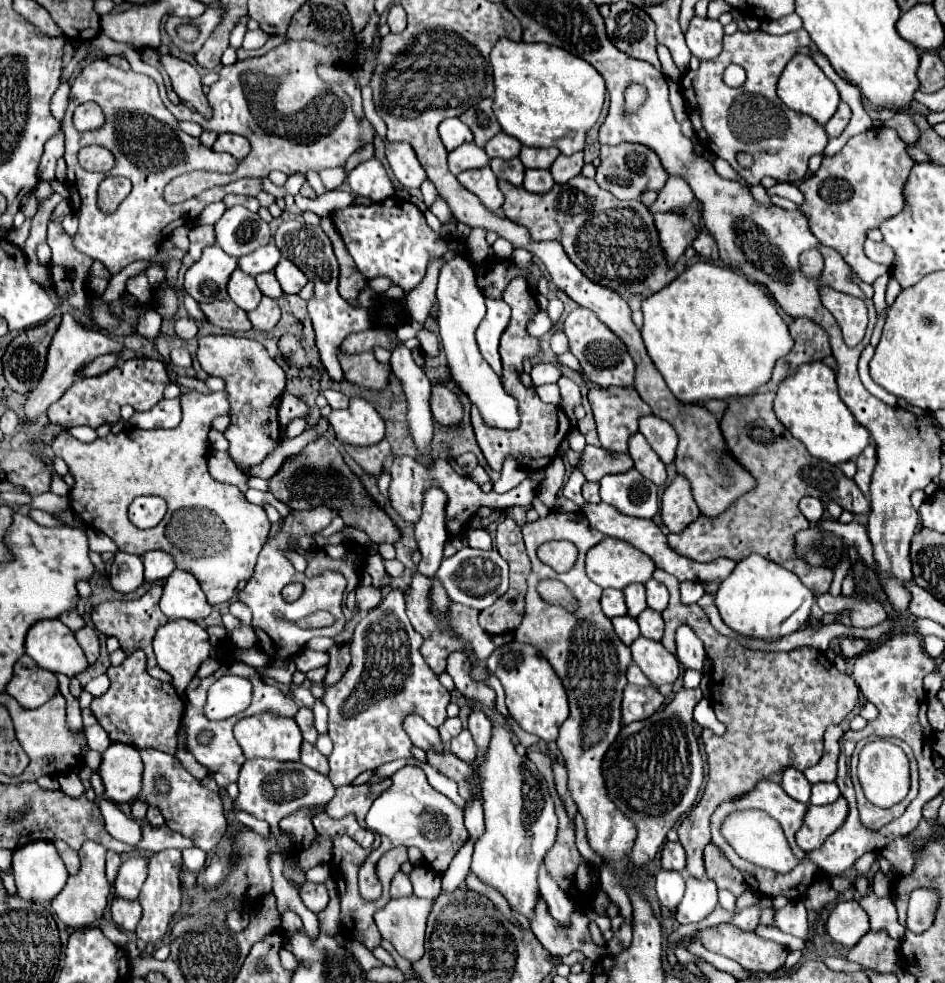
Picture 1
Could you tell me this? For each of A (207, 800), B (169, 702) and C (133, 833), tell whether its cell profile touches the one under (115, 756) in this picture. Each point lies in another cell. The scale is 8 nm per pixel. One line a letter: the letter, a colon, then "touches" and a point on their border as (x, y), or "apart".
A: touches (141, 773)
B: touches (126, 743)
C: touches (104, 791)

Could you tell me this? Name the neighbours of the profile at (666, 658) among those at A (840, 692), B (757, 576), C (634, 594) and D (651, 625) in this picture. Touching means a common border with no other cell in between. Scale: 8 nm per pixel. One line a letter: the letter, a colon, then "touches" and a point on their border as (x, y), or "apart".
A: touches (666, 648)
B: apart
C: apart
D: touches (650, 638)

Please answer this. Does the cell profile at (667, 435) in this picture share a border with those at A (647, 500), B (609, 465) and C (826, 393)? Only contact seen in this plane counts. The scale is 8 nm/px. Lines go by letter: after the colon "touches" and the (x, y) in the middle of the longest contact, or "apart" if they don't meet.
A: apart
B: apart
C: apart

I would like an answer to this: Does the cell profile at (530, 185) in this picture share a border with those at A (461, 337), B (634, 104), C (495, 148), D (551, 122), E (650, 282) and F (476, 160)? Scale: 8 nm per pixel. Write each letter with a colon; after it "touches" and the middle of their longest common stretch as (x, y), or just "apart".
A: apart
B: apart
C: apart
D: apart
E: touches (537, 193)
F: apart

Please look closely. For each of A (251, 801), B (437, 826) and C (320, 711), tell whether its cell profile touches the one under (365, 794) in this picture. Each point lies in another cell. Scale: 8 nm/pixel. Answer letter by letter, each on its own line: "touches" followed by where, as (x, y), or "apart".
A: touches (332, 798)
B: touches (376, 798)
C: apart

